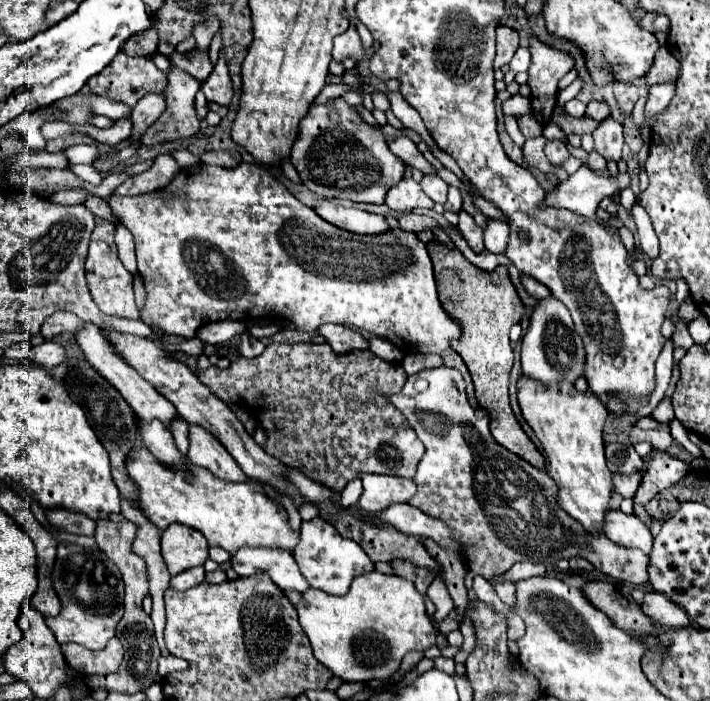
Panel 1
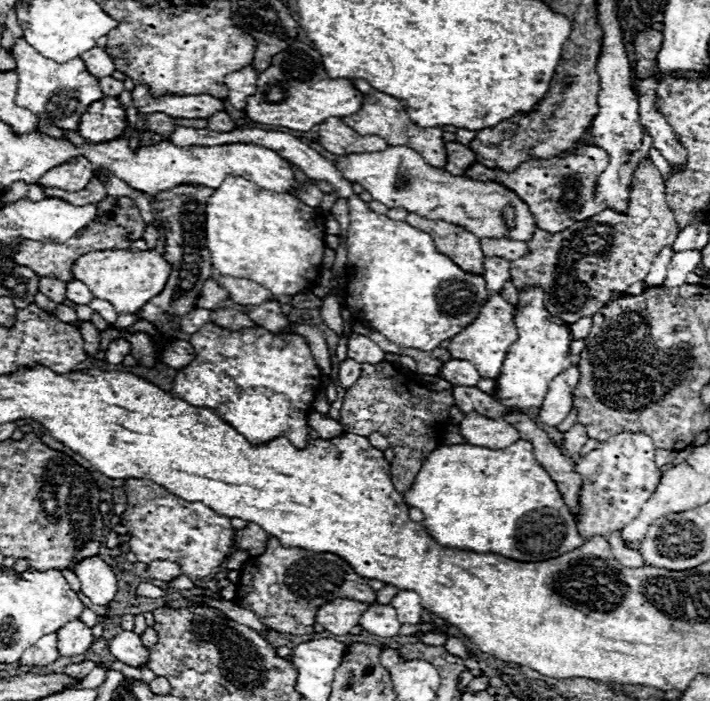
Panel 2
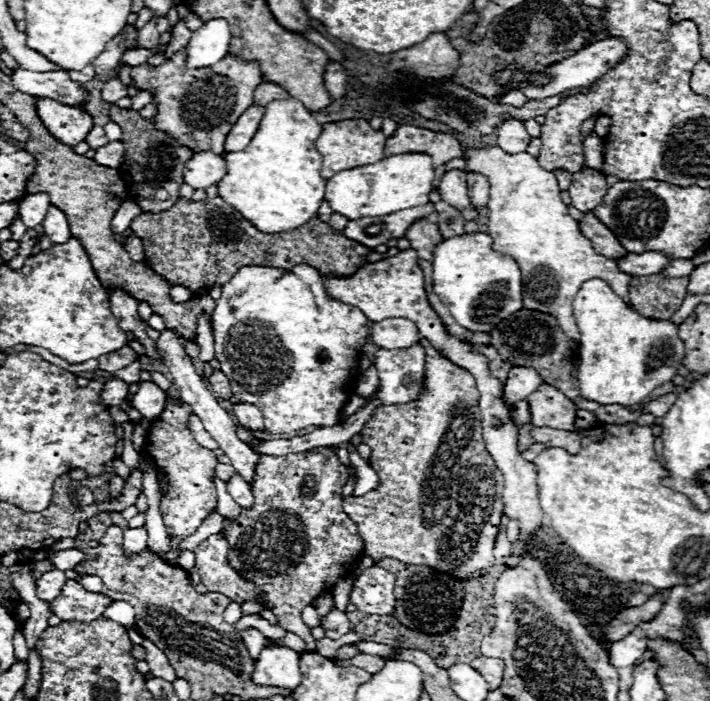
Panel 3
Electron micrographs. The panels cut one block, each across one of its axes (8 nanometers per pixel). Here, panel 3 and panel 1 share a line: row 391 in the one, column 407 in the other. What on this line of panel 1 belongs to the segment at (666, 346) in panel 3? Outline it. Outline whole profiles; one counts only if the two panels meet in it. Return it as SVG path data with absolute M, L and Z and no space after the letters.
M374 570L356 576L352 580L350 592L344 596L332 596L322 590L310 588L306 594L302 594L302 602L296 610L300 616L300 624L312 644L316 660L322 662L342 682L368 682L394 676L400 668L402 658L410 650L424 652L436 644L436 630L426 614L424 596L426 594L420 594L410 580Z

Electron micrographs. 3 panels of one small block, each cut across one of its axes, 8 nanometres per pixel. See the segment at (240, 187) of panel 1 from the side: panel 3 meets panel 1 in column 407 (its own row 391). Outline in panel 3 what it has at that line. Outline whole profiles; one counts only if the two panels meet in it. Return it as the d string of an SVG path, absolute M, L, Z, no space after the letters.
M302 264L290 270L244 266L222 286L222 296L212 312L214 354L220 370L228 376L234 400L260 408L264 426L272 434L288 434L306 426L334 426L338 412L354 392L358 378L358 354L368 338L368 318L358 308L340 304L326 296L322 276L316 268Z

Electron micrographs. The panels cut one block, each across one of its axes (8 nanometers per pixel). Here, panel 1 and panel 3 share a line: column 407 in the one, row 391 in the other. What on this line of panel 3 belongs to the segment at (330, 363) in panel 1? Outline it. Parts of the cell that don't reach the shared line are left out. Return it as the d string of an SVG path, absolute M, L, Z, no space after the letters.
M420 340L420 344L426 350L424 392L414 402L376 408L360 432L362 442L372 448L370 466L376 470L380 486L364 496L343 499L343 508L358 524L358 534L366 544L364 554L370 558L396 558L404 564L432 566L468 582L474 572L494 564L492 548L502 522L504 476L484 448L478 390L472 374L450 364L426 340Z

